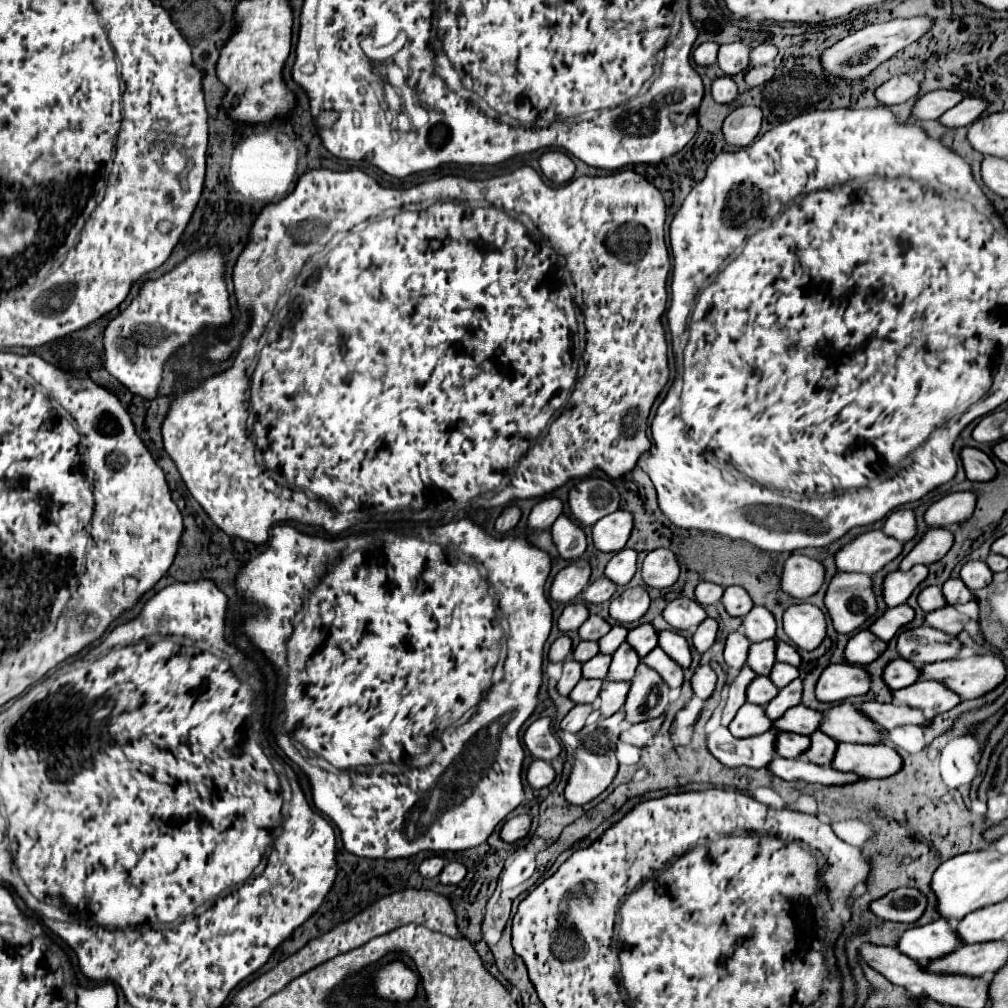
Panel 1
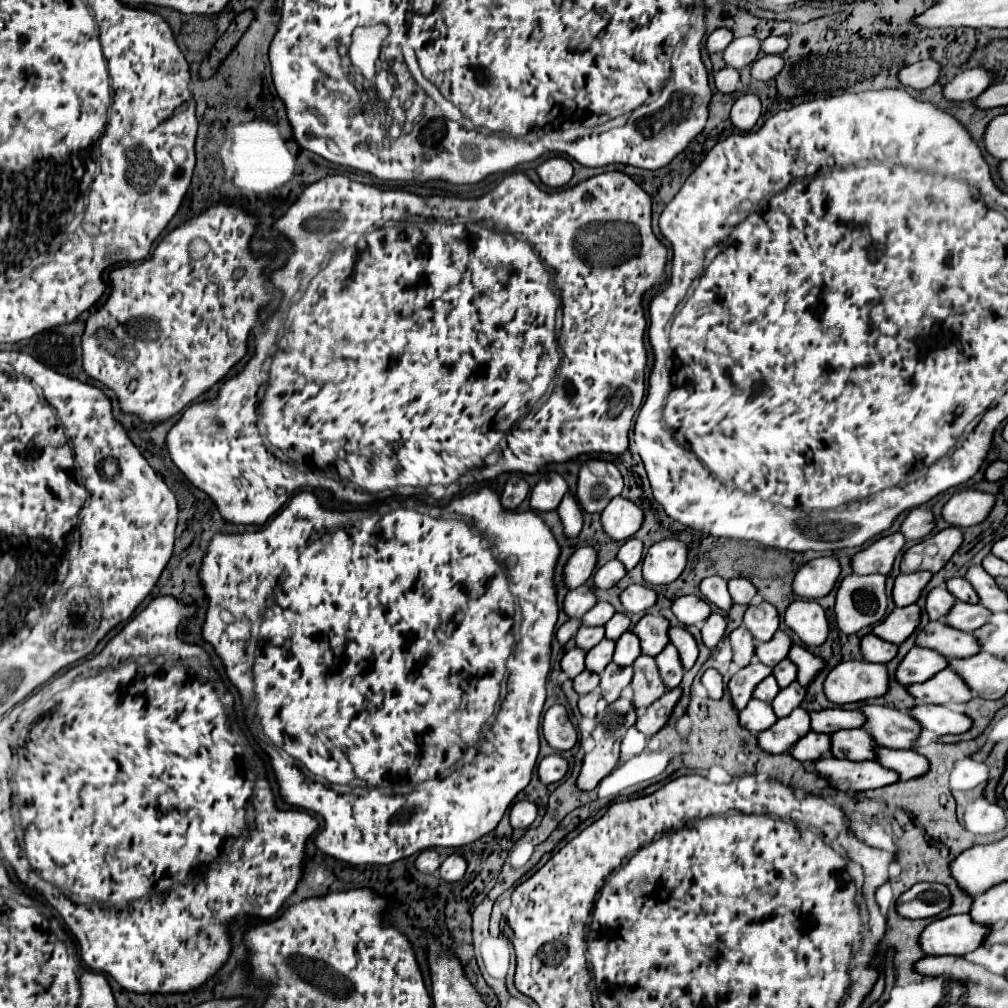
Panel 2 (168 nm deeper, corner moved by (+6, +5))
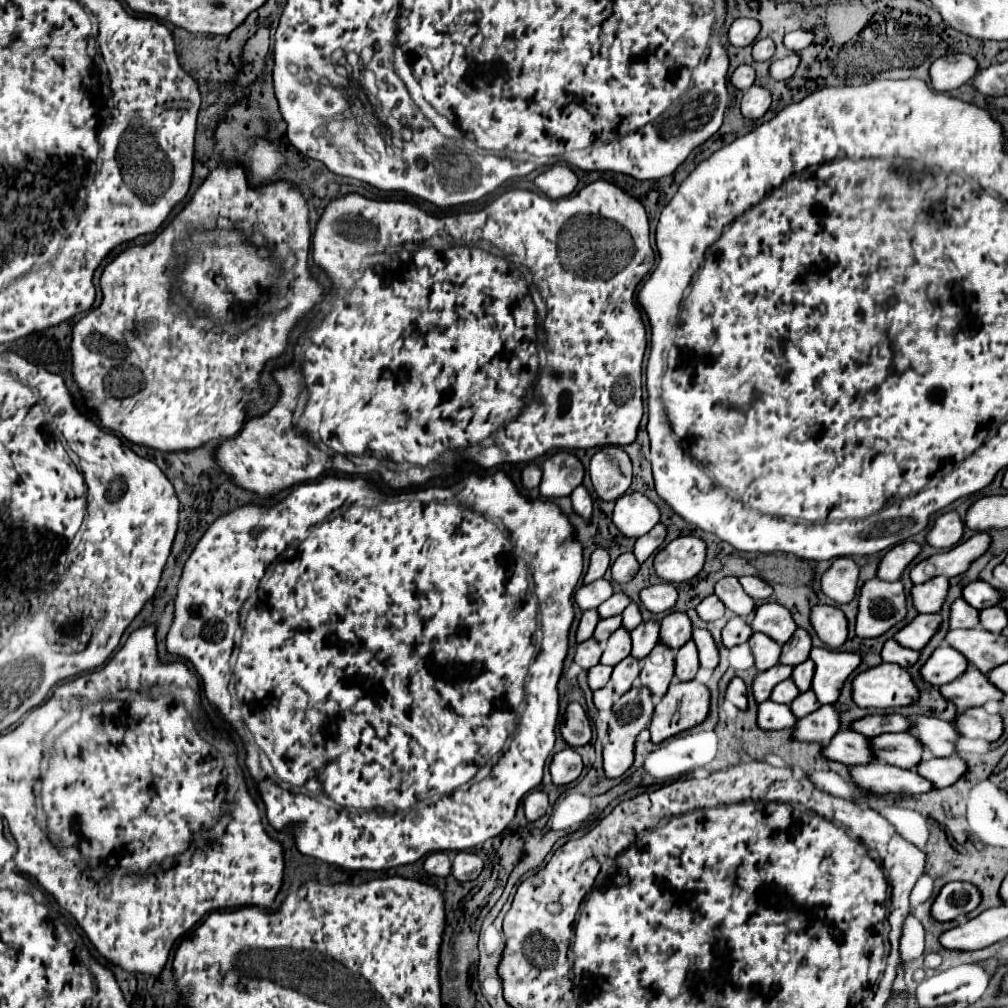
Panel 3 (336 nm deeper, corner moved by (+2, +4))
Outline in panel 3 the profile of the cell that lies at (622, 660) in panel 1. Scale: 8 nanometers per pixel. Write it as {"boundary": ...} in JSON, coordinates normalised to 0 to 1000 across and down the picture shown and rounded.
{"boundary":[[[646,614],[636,618],[632,624],[626,626],[626,634],[628,634],[628,646],[626,650],[632,654],[638,654],[646,648],[646,644],[652,640],[654,636],[654,616]]]}

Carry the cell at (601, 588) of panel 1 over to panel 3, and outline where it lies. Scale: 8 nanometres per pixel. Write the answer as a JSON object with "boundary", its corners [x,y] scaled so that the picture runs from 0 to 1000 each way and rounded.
{"boundary":[[[618,549],[612,553],[612,557],[606,561],[606,570],[608,570],[608,576],[614,576],[614,578],[622,578],[626,576],[634,566],[634,557],[630,555],[628,549]]]}

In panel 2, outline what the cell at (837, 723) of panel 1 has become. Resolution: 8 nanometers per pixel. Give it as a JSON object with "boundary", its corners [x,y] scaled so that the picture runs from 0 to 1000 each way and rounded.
{"boundary":[[[858,698],[852,702],[852,706],[862,712],[856,722],[862,724],[866,734],[876,742],[904,742],[914,724],[914,720],[894,704]]]}

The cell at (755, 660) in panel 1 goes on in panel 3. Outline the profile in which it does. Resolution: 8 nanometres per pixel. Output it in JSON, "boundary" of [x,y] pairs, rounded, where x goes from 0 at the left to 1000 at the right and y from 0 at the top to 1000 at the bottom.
{"boundary":[[[791,624],[787,632],[777,640],[775,648],[775,658],[777,660],[791,660],[803,654],[803,646],[807,642],[805,630],[799,624]]]}

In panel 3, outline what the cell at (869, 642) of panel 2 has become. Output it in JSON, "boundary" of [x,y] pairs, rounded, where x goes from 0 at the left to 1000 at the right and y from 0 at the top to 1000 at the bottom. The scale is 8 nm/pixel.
{"boundary":[[[882,634],[874,646],[874,652],[878,658],[890,658],[894,662],[904,662],[910,658],[912,654],[912,646],[906,646],[906,644],[900,644],[896,640],[892,640],[888,634]]]}

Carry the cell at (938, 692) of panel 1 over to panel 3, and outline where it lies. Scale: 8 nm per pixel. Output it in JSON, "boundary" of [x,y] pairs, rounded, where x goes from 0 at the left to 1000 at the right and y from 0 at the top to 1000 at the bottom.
{"boundary":[[[961,662],[953,672],[936,680],[934,688],[939,695],[949,699],[951,705],[973,701],[979,695],[993,695],[997,689],[969,662]]]}

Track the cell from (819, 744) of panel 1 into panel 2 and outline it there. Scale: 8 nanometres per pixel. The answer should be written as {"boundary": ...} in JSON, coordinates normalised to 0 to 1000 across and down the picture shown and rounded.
{"boundary":[[[856,722],[846,724],[830,724],[824,728],[828,752],[842,752],[842,754],[866,754],[868,752],[868,736]]]}

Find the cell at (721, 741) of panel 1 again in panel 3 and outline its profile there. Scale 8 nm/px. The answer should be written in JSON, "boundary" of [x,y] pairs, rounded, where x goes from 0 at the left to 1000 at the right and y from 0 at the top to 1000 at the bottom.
{"boundary":[[[816,699],[814,705],[809,705],[791,715],[787,731],[793,735],[822,737],[822,733],[826,733],[832,721],[834,721],[832,705],[826,699]]]}

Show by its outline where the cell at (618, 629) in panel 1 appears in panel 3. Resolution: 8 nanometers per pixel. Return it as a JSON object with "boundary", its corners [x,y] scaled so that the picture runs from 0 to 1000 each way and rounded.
{"boundary":[[[624,598],[624,602],[618,606],[618,622],[628,626],[634,618],[636,618],[636,606],[634,606],[634,600],[632,598]]]}

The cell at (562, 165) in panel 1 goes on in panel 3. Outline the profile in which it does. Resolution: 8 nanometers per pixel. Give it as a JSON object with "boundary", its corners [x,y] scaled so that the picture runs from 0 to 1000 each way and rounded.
{"boundary":[[[549,164],[529,180],[535,189],[547,197],[559,197],[572,186],[572,174],[563,164]]]}

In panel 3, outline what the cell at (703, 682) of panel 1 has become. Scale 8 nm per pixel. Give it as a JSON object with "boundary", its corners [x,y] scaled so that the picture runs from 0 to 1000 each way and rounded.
{"boundary":[[[729,672],[723,682],[721,682],[721,689],[719,689],[727,699],[731,699],[733,703],[741,703],[741,680],[737,674]]]}

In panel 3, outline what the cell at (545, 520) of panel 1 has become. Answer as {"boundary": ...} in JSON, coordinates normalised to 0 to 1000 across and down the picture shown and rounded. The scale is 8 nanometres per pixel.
{"boundary":[[[553,447],[539,457],[539,475],[535,481],[537,493],[551,495],[564,491],[572,481],[576,481],[580,471],[578,459],[564,447]]]}

